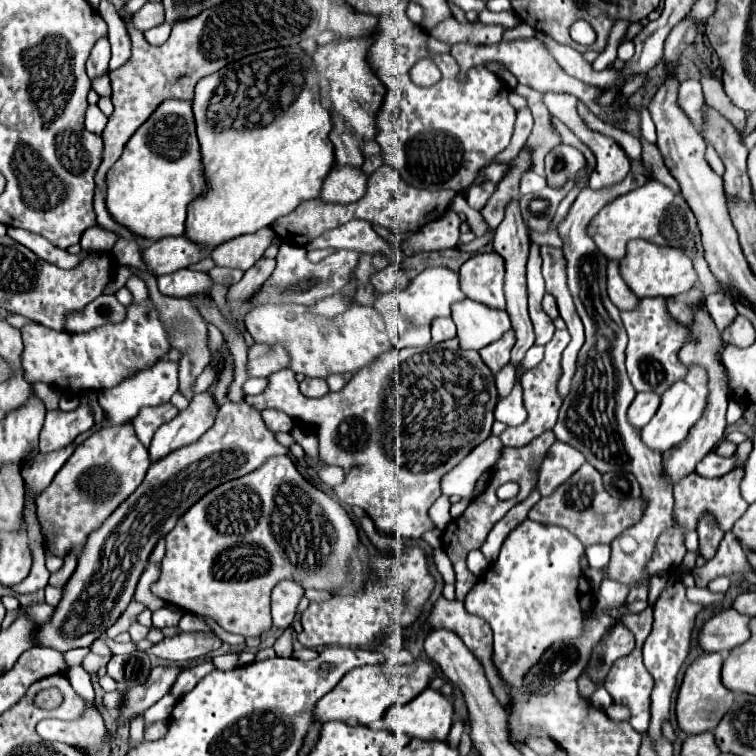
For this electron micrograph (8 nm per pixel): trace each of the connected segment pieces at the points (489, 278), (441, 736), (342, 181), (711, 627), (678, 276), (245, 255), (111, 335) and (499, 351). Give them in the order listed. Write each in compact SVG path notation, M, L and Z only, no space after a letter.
M476 253L460 267L460 289L472 301L504 309L504 259L490 253Z
M424 689L418 697L404 705L392 705L384 713L384 723L390 733L402 731L408 737L426 741L446 741L452 727L454 707L440 691Z
M338 163L328 171L320 199L328 203L354 203L366 193L368 175L360 167L340 167Z
M720 609L698 631L698 645L706 653L722 653L732 651L742 645L748 637L748 617L740 615L734 609Z
M630 241L626 247L624 259L618 261L620 275L626 285L638 297L672 297L686 293L698 281L698 275L692 267L692 261L676 247L660 247L648 241Z
M266 227L256 233L230 239L224 245L218 245L210 255L220 267L246 271L248 267L252 267L252 263L256 263L256 259L264 255L266 247L272 243L272 237L274 237L274 231Z
M146 299L142 303L130 303L124 321L106 323L86 333L54 331L40 323L28 323L24 327L22 373L30 385L42 381L54 385L62 395L80 397L90 391L110 389L124 381L126 375L150 369L168 351L168 329L162 325L152 299Z
M514 329L506 331L496 343L490 343L488 347L484 347L480 351L480 357L482 361L490 367L490 371L496 375L502 367L506 367L506 363L510 361L510 349L514 347L516 343L516 335L514 335Z

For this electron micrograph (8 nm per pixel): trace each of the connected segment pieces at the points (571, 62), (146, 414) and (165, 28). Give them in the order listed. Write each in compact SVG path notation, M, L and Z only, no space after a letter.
M536 31L536 37L538 37L538 41L540 41L540 39L544 41L546 49L552 53L552 57L560 63L560 67L562 67L568 75L572 75L572 77L576 77L576 79L580 79L580 81L584 81L584 83L588 83L588 85L606 87L606 85L614 83L614 81L620 77L620 71L616 71L616 69L594 71L592 65L582 57L582 53L578 53L576 49L572 49L572 47L568 47L568 45L556 43L550 35L546 35L546 33L542 33L542 31Z
M162 403L162 405L156 405L156 407L142 407L140 413L136 415L136 419L132 421L136 435L141 443L145 447L149 447L154 431L160 425L174 419L176 413L178 413L178 409L172 403Z
M162 23L158 27L153 27L144 32L144 37L150 45L162 45L170 35L170 25Z

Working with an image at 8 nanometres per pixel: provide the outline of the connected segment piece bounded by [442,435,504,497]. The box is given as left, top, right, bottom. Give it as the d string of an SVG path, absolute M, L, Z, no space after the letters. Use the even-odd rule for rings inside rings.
M490 435L484 443L472 449L452 471L448 471L442 479L442 493L470 497L476 481L482 473L492 469L492 465L500 459L504 445L500 437Z

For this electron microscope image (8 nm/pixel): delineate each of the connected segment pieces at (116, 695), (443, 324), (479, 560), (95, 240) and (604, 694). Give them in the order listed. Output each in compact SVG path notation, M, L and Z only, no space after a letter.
M116 690L114 692L106 692L103 696L103 704L106 709L118 708L122 703L124 691Z
M440 317L432 323L432 343L442 343L456 337L456 325L450 317Z
M470 551L466 563L468 563L468 569L470 569L476 577L480 577L480 575L488 569L488 561L484 559L484 555L482 555L480 551Z
M94 225L88 231L84 231L84 235L80 239L80 247L82 247L82 251L110 251L114 241L116 241L116 235Z
M598 687L596 693L594 693L590 699L592 699L592 703L594 703L596 707L600 707L600 709L608 709L610 703L612 703L612 697L608 695L608 691L606 691L604 687Z

